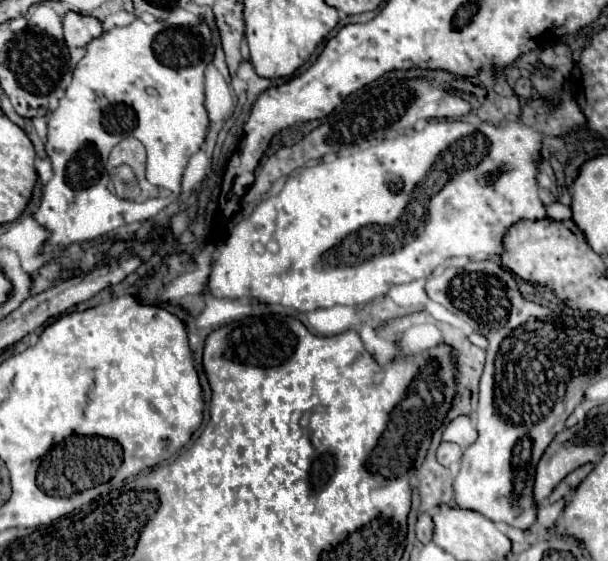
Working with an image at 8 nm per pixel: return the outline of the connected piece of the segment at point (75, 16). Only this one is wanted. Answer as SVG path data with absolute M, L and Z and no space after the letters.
M67 13L63 17L63 37L69 49L85 47L91 39L103 33L101 23L95 17L81 15L81 13Z

